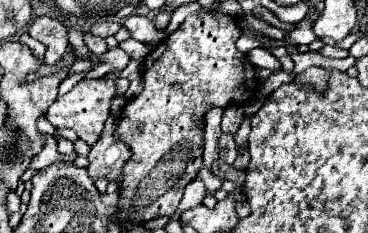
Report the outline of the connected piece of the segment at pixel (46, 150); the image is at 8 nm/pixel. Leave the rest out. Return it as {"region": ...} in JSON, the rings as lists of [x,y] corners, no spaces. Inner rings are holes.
{"region":[[[46,136],[46,146],[42,148],[42,152],[36,158],[32,158],[29,167],[35,170],[41,170],[46,168],[46,166],[50,166],[50,164],[54,164],[56,161],[73,162],[77,156],[78,154],[76,152],[67,156],[58,154],[56,140],[52,136]]]}

